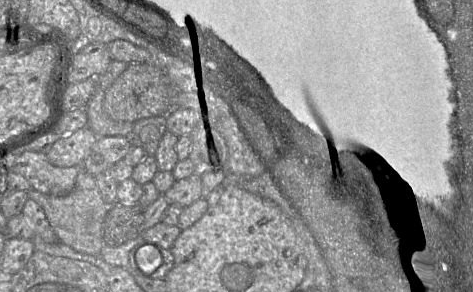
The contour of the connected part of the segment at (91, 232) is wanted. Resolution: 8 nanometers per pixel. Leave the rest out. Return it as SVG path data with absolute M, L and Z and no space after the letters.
M83 165L81 166L81 169L76 178L75 187L67 195L49 195L32 188L27 192L28 198L35 200L39 205L43 207L46 217L60 242L81 252L89 253L91 255L100 255L101 250L105 245L104 222L113 205L107 205L105 203L98 189L96 177L91 174L86 168L84 168Z

